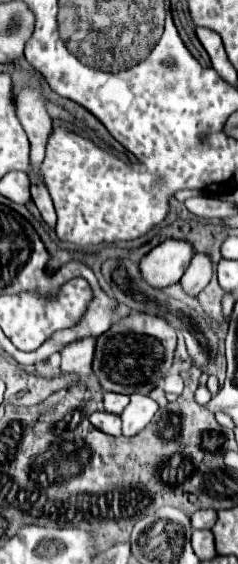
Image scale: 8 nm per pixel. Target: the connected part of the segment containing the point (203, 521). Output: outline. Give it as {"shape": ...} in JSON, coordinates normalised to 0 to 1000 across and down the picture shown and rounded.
{"shape":[[[836,904],[803,918],[811,936],[878,936],[887,940],[903,926],[912,926],[912,908],[903,904]]]}

